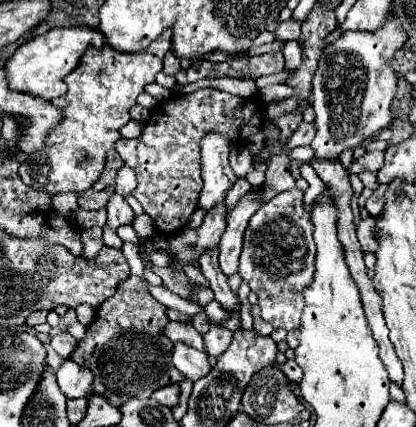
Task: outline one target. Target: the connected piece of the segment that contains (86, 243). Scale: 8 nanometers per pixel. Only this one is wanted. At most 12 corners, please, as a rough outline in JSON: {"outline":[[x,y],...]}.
{"outline":[[101,227],[83,231],[83,257],[93,259],[103,247]]}

